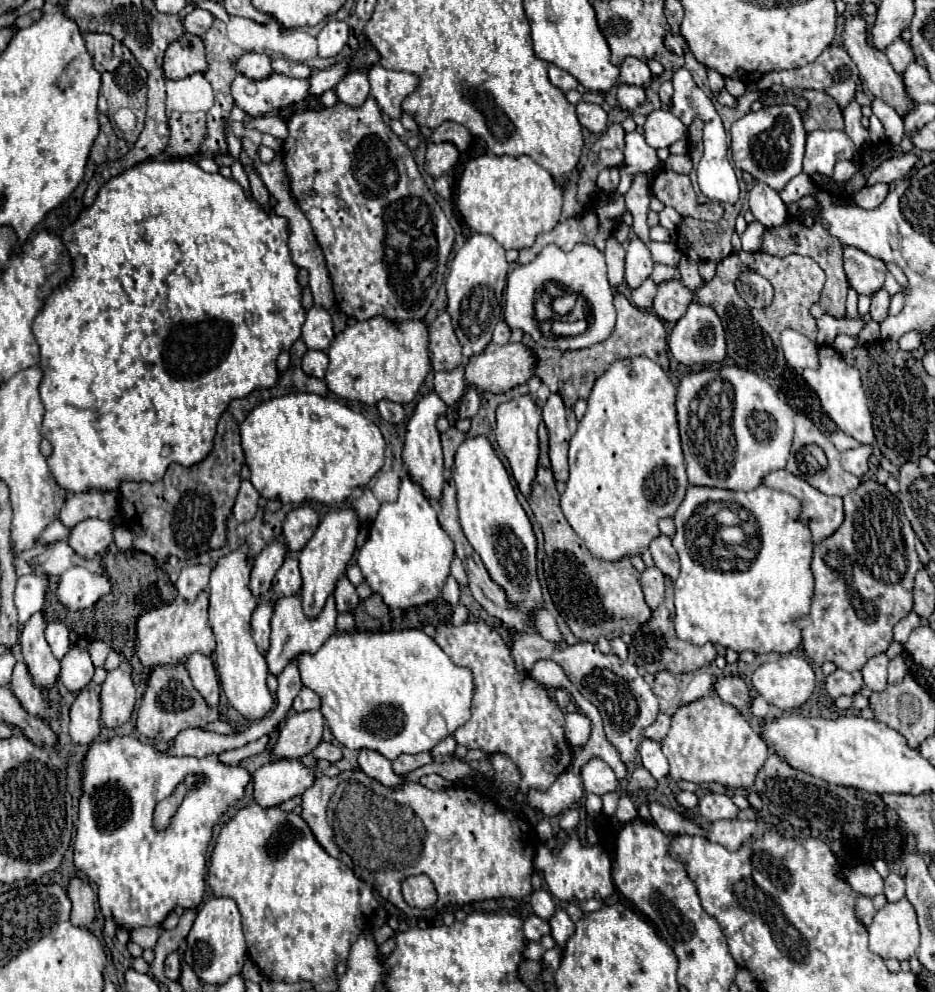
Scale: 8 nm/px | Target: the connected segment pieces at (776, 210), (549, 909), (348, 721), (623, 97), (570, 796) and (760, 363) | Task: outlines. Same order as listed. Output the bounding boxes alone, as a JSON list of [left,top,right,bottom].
[[748,183,788,229],[530,891,556,921],[296,629,474,761],[616,85,646,111],[526,771,584,817],[696,253,824,379]]

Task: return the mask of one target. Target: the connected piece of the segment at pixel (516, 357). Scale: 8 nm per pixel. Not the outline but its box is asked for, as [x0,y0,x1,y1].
[464,343,534,393]

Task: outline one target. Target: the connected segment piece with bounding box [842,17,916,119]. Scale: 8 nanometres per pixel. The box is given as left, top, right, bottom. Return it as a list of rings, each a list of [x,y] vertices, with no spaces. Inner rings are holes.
[[[852,17],[852,19],[848,19],[846,25],[844,25],[844,35],[842,35],[842,39],[844,39],[844,49],[848,51],[848,55],[850,55],[852,61],[856,63],[856,67],[858,67],[858,71],[860,71],[860,77],[864,79],[868,91],[870,91],[874,97],[882,99],[886,105],[890,105],[902,119],[904,119],[906,115],[910,115],[910,113],[916,109],[916,103],[914,103],[914,99],[910,99],[910,95],[906,93],[906,87],[904,87],[902,77],[892,69],[892,65],[890,65],[890,61],[886,59],[886,55],[884,55],[884,53],[878,53],[878,51],[870,45],[868,35],[866,35],[866,21],[864,21],[862,17]]]

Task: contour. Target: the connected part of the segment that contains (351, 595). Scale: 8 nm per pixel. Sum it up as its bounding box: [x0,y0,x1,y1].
[334,577,358,613]

